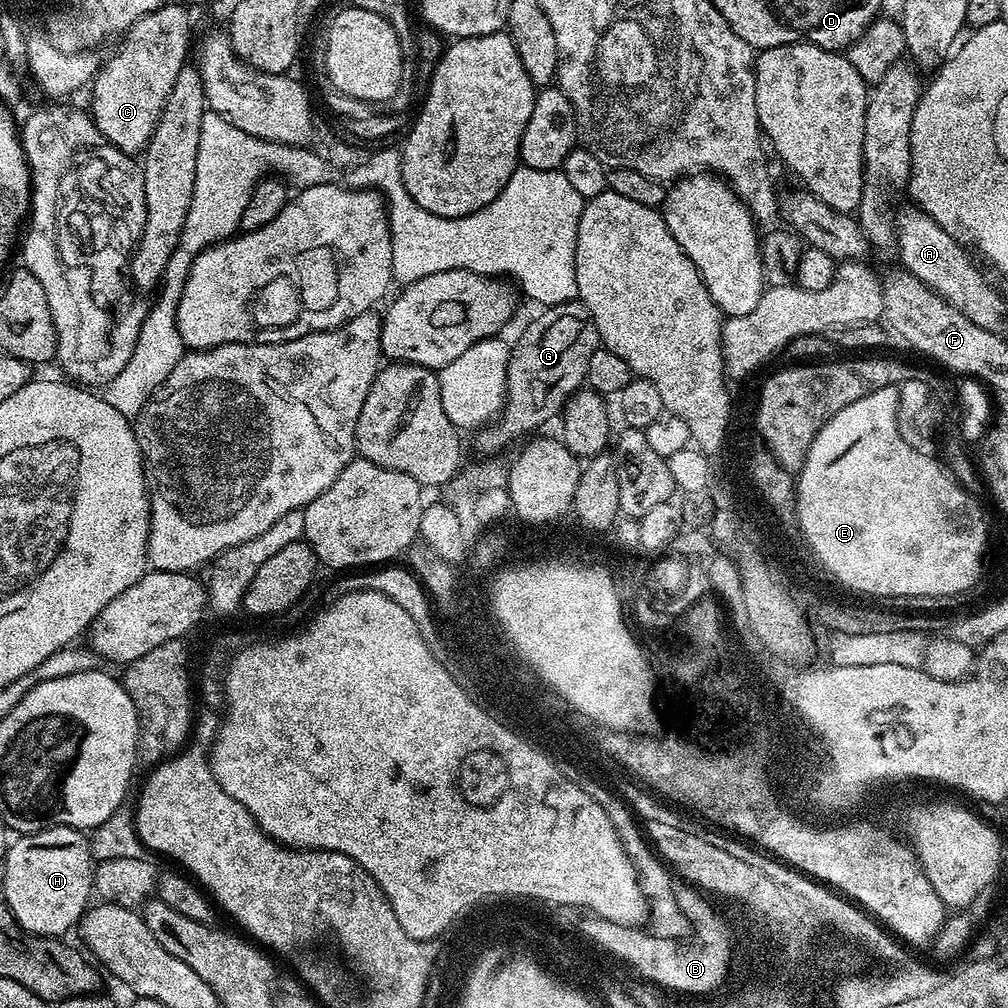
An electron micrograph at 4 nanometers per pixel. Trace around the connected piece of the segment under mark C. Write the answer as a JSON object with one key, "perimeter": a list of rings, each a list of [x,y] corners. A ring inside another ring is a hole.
{"perimeter":[[[158,11],[128,28],[116,52],[97,69],[90,84],[92,110],[90,116],[105,141],[131,156],[141,153],[156,131],[164,113],[165,102],[173,84],[183,73],[186,56],[192,44],[184,44],[184,16],[162,16]],[[176,20],[176,24],[172,24]]]}

